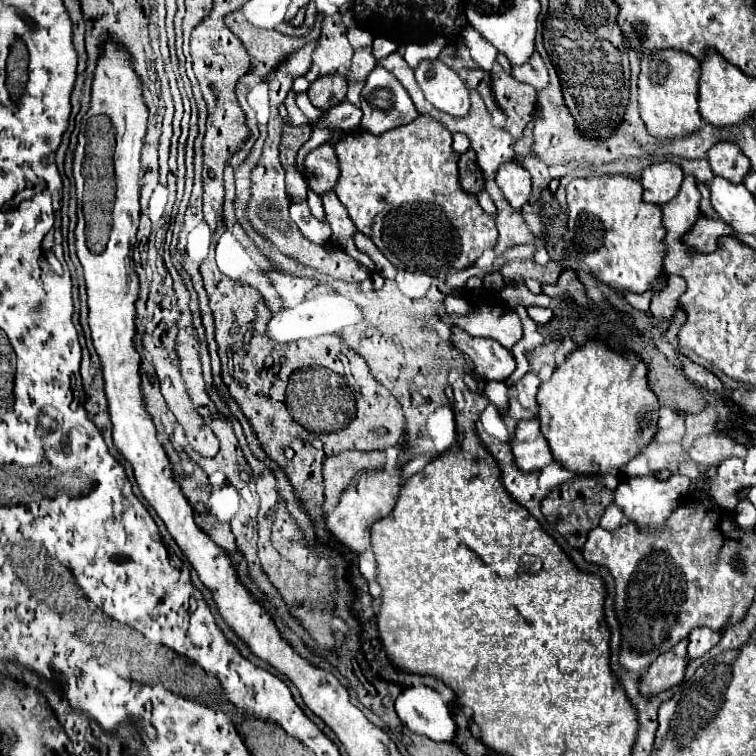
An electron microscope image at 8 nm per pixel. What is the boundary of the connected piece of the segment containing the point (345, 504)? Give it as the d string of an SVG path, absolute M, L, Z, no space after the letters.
M377 470L373 474L359 474L353 480L353 486L349 486L343 494L341 494L341 502L339 506L327 514L325 524L329 534L341 544L345 546L349 552L361 556L369 550L369 530L371 526L381 520L387 518L397 502L397 494L399 494L399 476L401 470Z

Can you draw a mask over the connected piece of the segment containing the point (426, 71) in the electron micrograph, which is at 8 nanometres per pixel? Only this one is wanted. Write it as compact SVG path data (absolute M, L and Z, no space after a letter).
M437 60L421 62L415 76L427 102L437 110L455 118L463 118L469 112L469 90L451 68Z

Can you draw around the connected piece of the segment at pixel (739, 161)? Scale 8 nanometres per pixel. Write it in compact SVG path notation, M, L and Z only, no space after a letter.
M719 142L709 150L709 164L717 176L723 176L733 184L741 184L749 172L749 160L729 142Z

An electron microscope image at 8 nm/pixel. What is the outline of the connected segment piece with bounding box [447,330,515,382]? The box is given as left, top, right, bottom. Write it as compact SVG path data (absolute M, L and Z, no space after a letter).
M451 330L449 340L453 348L473 364L473 370L483 380L507 380L515 370L513 354L491 338L473 338L463 330Z

